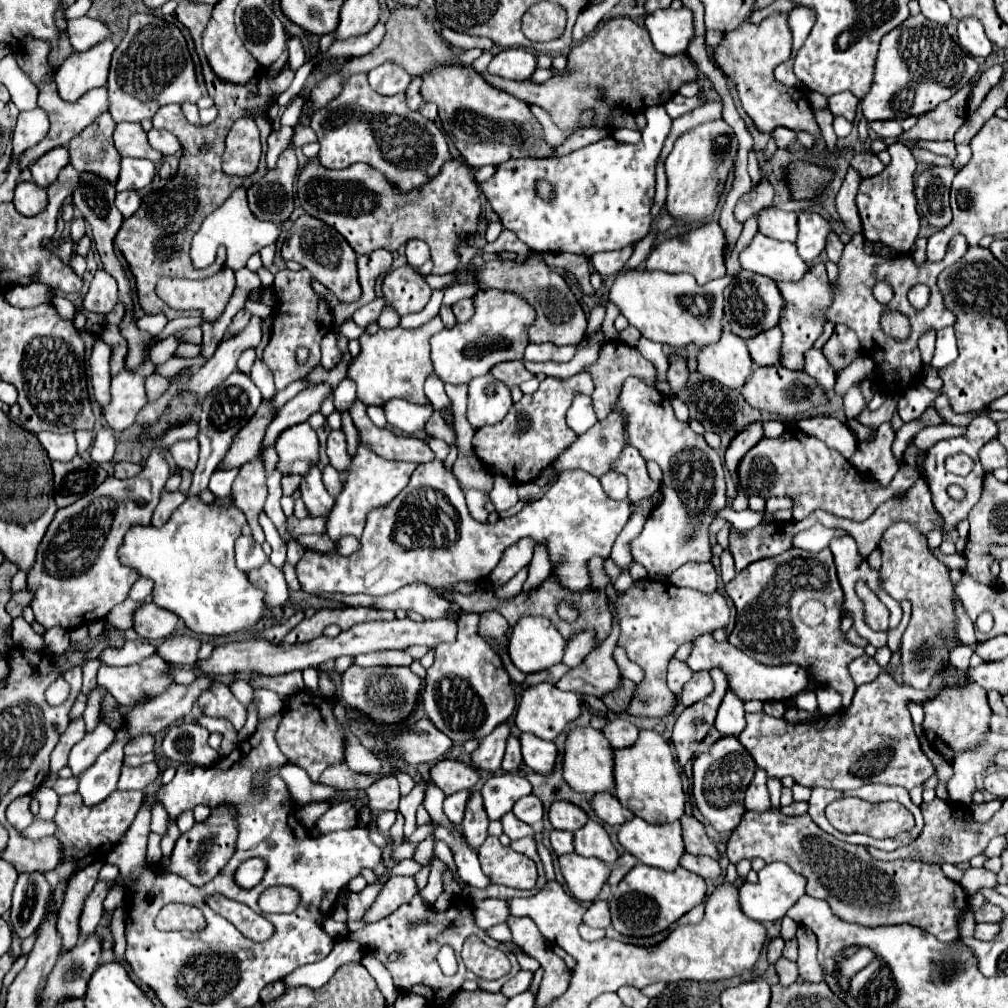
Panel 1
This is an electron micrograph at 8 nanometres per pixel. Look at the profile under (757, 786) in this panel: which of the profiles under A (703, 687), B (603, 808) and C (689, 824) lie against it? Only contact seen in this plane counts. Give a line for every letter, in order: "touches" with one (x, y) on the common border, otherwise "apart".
A: apart
B: apart
C: apart

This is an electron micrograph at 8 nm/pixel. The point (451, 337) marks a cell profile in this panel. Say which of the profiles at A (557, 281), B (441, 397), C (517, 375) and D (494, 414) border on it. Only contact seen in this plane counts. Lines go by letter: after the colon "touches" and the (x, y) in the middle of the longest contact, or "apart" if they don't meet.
A: touches (524, 298)
B: touches (439, 377)
C: touches (503, 362)
D: touches (478, 376)

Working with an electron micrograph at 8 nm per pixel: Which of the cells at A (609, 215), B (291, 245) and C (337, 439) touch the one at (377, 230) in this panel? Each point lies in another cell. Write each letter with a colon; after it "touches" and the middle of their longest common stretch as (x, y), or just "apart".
A: touches (481, 192)
B: touches (335, 229)
C: apart

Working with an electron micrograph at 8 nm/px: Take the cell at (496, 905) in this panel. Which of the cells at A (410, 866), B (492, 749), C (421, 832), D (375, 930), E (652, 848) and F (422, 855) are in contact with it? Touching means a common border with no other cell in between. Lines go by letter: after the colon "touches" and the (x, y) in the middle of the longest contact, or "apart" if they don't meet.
A: apart
B: apart
C: apart
D: touches (476, 923)
E: apart
F: apart

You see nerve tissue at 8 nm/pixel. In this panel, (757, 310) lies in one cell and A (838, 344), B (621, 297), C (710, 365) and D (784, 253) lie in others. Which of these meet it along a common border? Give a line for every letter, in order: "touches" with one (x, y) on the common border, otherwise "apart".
A: apart
B: touches (723, 302)
C: touches (735, 334)
D: touches (760, 274)

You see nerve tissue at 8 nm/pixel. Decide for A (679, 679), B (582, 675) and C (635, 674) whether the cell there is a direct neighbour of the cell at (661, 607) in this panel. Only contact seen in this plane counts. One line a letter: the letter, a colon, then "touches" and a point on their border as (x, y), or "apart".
A: touches (666, 677)
B: touches (618, 630)
C: touches (633, 662)

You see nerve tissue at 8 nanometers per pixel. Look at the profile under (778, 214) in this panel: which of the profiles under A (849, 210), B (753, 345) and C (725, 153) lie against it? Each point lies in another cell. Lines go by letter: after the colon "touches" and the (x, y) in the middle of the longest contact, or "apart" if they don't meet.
A: apart
B: apart
C: apart

